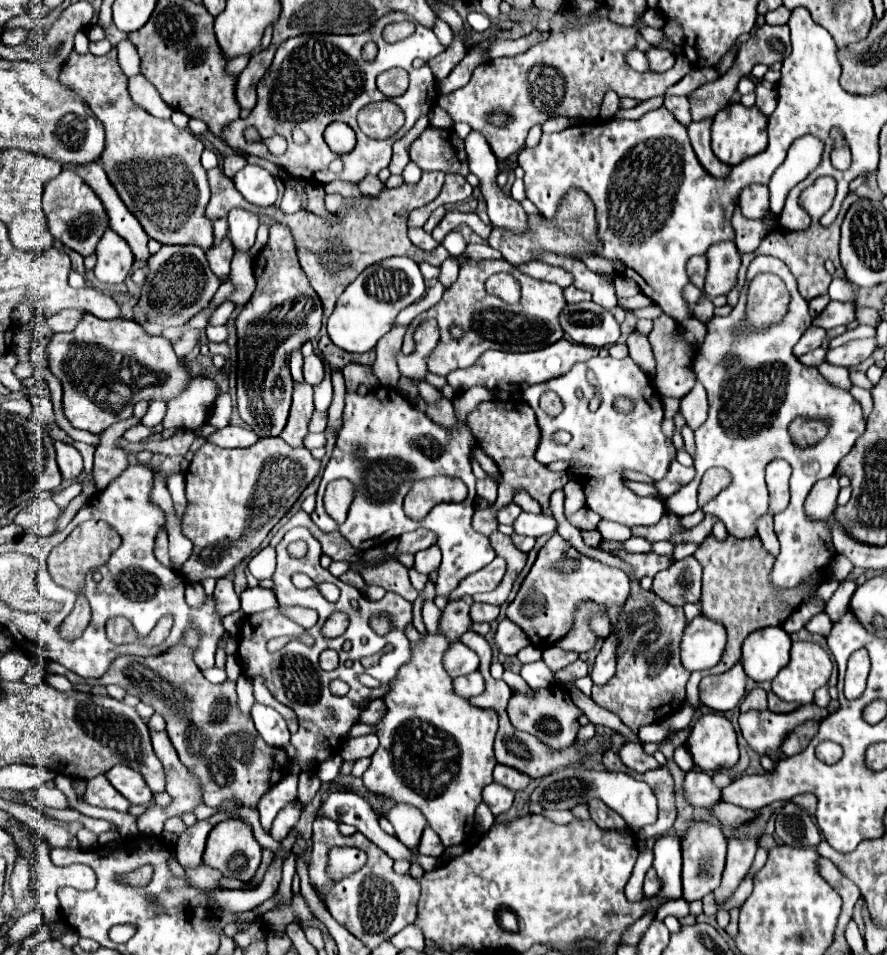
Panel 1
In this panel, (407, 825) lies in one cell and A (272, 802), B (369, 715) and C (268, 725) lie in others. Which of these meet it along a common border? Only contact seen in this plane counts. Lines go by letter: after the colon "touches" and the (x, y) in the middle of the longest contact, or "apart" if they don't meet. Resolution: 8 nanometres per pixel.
A: apart
B: apart
C: apart

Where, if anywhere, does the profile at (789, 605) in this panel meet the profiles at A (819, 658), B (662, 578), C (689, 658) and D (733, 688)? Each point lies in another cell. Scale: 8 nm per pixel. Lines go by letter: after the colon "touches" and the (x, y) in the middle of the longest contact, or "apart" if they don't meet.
A: apart
B: touches (701, 576)
C: touches (726, 637)
D: touches (725, 671)

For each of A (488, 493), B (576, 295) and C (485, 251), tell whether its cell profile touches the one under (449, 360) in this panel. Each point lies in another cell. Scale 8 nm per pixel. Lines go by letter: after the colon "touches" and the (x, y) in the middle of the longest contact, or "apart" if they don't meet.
A: apart
B: touches (563, 296)
C: touches (482, 260)

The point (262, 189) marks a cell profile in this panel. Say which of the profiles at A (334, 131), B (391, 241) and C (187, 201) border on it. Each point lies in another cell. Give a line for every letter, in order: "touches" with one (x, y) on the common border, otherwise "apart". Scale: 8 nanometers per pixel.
A: apart
B: touches (246, 199)
C: apart

